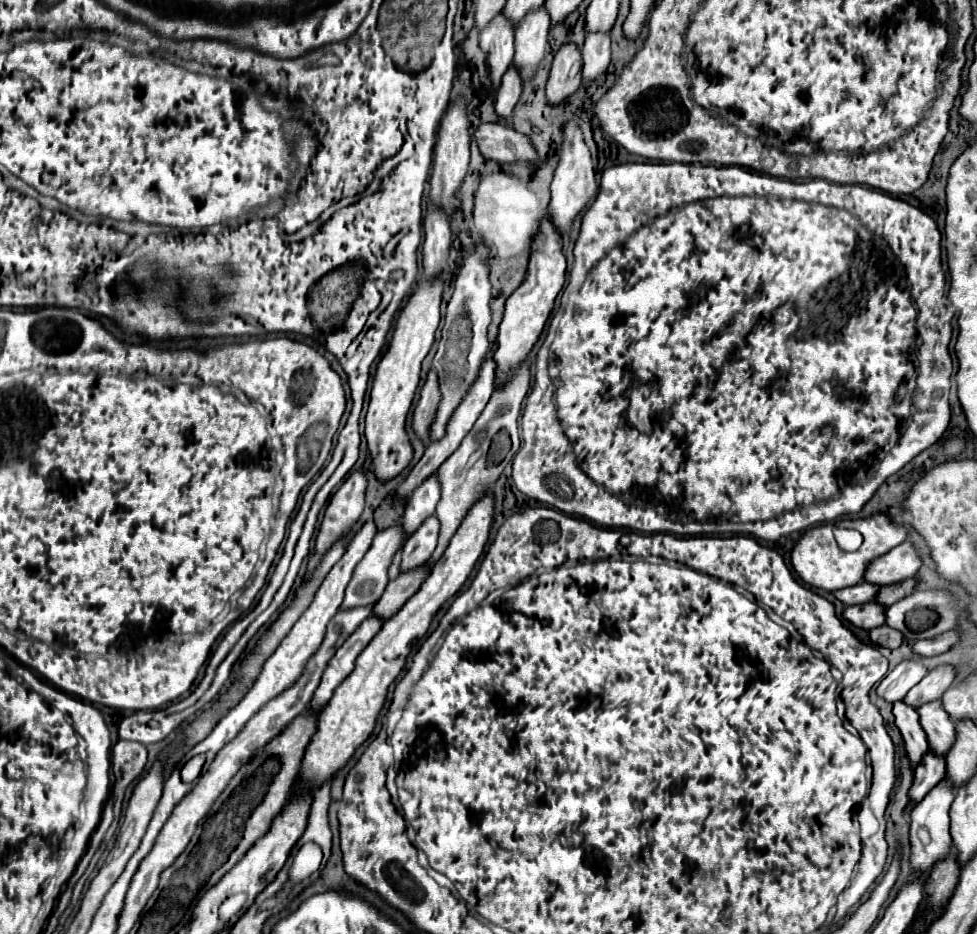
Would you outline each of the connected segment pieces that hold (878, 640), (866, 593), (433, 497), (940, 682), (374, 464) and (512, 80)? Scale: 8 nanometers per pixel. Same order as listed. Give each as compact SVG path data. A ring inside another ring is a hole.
M879 626L879 628L873 628L869 632L869 640L871 644L875 646L883 646L883 648L899 648L903 644L903 634L889 628L889 626Z
M859 582L859 584L855 584L855 586L835 590L833 596L835 596L837 600L841 600L845 606L853 606L853 604L865 604L865 602L871 602L877 590L879 590L879 588L873 586L873 584Z
M433 474L423 486L419 486L413 492L411 500L405 506L405 512L401 518L401 528L403 528L405 540L423 524L425 518L429 518L435 512L437 502L439 502L439 482Z
M939 666L931 670L915 688L911 688L905 702L913 708L919 708L921 704L941 700L943 692L947 692L953 680L955 680L955 670L951 666Z
M423 280L419 284L419 288L413 292L409 302L401 310L387 354L381 358L377 366L377 374L371 388L371 400L365 416L365 438L367 438L367 450L371 454L371 472L379 482L387 482L399 476L413 458L413 446L405 430L405 420L413 404L415 390L419 386L421 362L429 352L435 330L439 326L441 292L443 292L443 280L435 282Z
M509 66L507 74L503 76L501 88L497 92L497 100L495 100L495 112L499 114L501 122L511 124L511 116L513 116L513 108L521 98L521 78L517 76L515 66Z

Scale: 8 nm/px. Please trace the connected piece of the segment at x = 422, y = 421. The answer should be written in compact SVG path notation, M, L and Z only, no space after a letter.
M431 370L425 380L425 386L421 390L419 404L413 412L413 430L423 440L427 440L427 432L429 432L429 426L435 418L435 410L437 410L439 400L441 400L441 394L439 394L439 386L437 386L437 374L435 374L435 370Z

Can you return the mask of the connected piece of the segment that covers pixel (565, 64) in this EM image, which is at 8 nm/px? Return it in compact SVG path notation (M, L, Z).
M565 44L553 60L553 68L547 80L547 102L559 106L571 98L581 84L581 52L575 44Z

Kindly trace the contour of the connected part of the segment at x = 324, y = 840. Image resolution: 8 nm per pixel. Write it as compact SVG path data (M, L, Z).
M323 784L323 788L319 788L313 796L313 804L307 816L307 828L303 832L303 836L299 838L299 844L305 842L315 842L319 844L325 854L329 854L327 850L331 848L331 830L329 830L329 820L327 820L327 808L329 808L329 784Z

